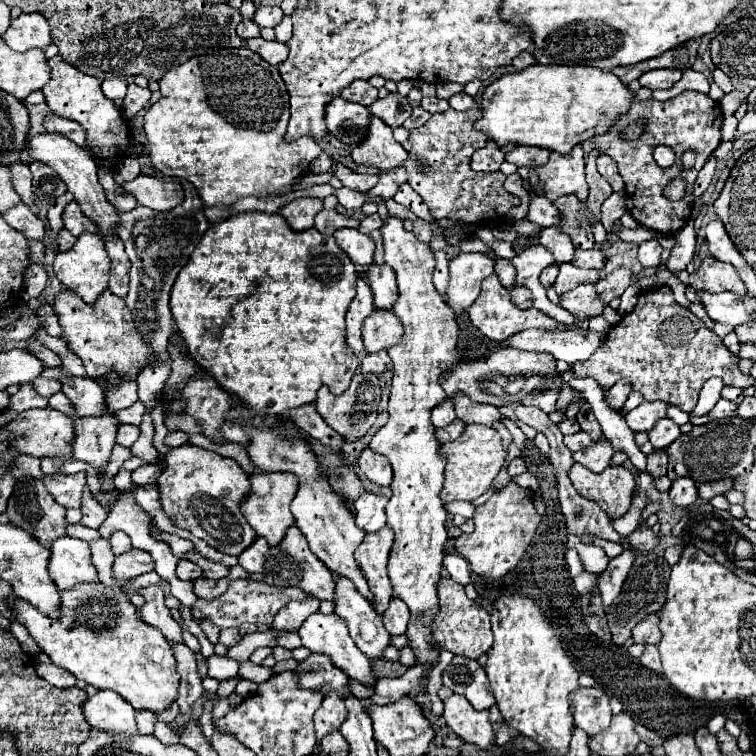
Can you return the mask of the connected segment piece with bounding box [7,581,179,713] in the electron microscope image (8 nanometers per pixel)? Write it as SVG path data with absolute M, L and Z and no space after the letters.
M101 581L79 583L69 591L59 591L59 595L59 617L47 617L15 595L7 597L15 619L55 665L97 689L119 693L135 709L159 713L177 699L179 675L173 671L173 653L167 639L137 615L135 605L119 587L107 587Z

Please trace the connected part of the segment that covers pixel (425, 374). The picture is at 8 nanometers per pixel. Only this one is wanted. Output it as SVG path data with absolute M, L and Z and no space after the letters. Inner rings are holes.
M387 217L379 231L383 235L385 263L391 265L397 273L399 299L393 305L393 313L401 319L405 333L401 343L389 349L389 357L393 361L393 383L387 409L389 421L373 435L369 445L375 453L385 455L393 467L393 495L385 507L385 513L387 525L395 531L395 545L391 549L387 569L395 597L405 601L411 611L405 637L409 639L409 647L415 653L415 665L429 667L423 673L419 685L419 689L427 693L429 671L437 667L441 657L439 645L433 641L431 625L439 613L437 585L441 579L447 541L447 511L439 499L445 459L437 451L439 441L433 435L435 427L431 423L429 411L447 399L439 385L439 377L459 359L459 355L453 351L457 345L459 327L453 309L443 301L433 285L435 259L431 247L421 243L411 231L403 229L403 221L395 217Z

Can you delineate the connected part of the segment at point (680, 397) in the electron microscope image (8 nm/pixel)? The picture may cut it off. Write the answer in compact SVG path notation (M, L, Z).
M663 285L657 289L643 291L639 295L635 309L627 313L615 327L611 327L605 343L591 355L591 359L583 363L575 363L573 371L575 377L595 377L603 389L609 387L611 383L617 383L621 377L627 377L633 389L641 391L647 401L665 401L669 405L677 405L685 413L691 413L693 407L697 405L701 387L709 377L721 377L725 385L743 387L743 389L755 383L751 375L743 375L739 371L737 363L739 357L723 345L721 337L717 337L711 329L707 329L705 323L697 315L693 315L687 307L679 305L673 299L673 291L667 285Z

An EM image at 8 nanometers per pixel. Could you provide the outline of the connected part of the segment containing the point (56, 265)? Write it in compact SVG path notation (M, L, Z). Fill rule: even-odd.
M83 231L75 239L75 245L69 251L57 251L55 261L53 261L53 269L55 269L55 275L63 287L77 291L77 295L83 297L87 303L95 303L97 295L107 289L109 269L111 269L111 261L105 253L105 243L103 243L101 235Z

